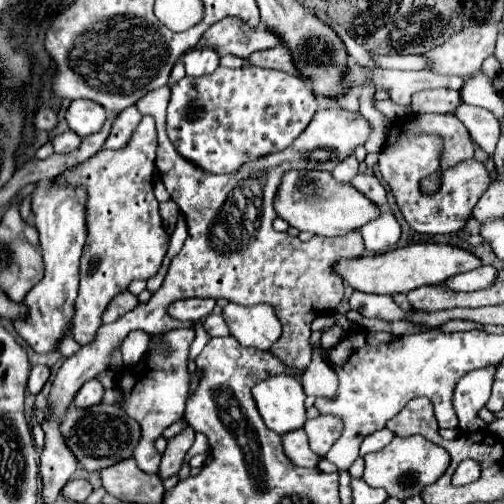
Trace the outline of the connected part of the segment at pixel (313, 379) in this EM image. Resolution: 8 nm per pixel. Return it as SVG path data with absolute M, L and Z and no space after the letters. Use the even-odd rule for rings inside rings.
M319 342L313 344L313 360L309 364L309 368L305 370L301 384L307 396L323 396L323 398L337 398L337 374L321 360L319 356ZM309 368L317 368L317 370L309 370Z

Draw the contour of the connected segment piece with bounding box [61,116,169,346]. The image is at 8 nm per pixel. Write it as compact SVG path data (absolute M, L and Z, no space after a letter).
M143 116L131 142L121 150L107 150L101 148L91 160L69 168L61 174L67 182L81 182L89 192L87 202L87 242L81 256L81 286L75 304L75 328L73 338L83 346L95 340L99 326L103 324L103 312L107 304L119 294L129 288L133 280L147 280L149 276L157 274L161 260L169 248L169 236L163 230L163 222L159 216L159 202L153 196L153 170L155 170L155 150L157 150L157 130L155 120L151 116Z

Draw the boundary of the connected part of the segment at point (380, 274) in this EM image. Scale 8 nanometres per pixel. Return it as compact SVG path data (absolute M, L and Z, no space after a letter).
M413 244L413 246L405 246L405 248L397 248L385 254L375 254L375 256L357 256L357 258L347 258L347 260L339 260L339 264L335 264L335 272L339 272L339 276L353 288L359 292L367 292L367 294L395 294L389 290L401 290L401 292L409 292L415 290L419 286L427 286L427 284L441 284L447 278L467 272L467 270L475 270L481 266L481 260L477 260L477 256L457 248L457 246L449 246L449 244Z

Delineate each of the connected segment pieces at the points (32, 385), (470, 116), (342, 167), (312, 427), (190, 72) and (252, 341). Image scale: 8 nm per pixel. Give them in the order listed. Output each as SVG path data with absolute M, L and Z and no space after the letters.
M35 366L31 368L31 374L29 374L29 382L27 382L27 388L31 394L39 394L41 388L45 386L49 378L49 368L47 366Z
M461 104L457 108L457 118L467 126L467 130L471 132L471 138L487 152L493 154L495 152L495 144L499 140L499 122L493 116L491 110L481 108L481 106L471 106L471 104Z
M349 156L347 160L343 160L331 174L335 176L335 180L339 180L341 184L349 184L351 182L351 178L357 174L357 160L355 160L355 156Z
M317 416L305 422L305 432L309 436L309 446L317 456L325 456L339 436L341 422L335 416Z
M195 48L183 56L187 76L207 76L219 66L219 56L211 48Z
M229 302L223 308L223 318L241 346L269 350L281 336L281 324L269 304L241 306Z

